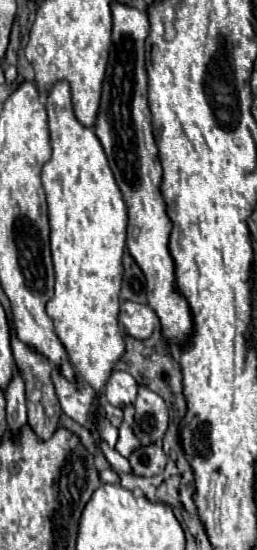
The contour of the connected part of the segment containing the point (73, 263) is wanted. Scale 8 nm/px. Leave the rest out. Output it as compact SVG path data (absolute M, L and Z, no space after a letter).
M66 80L52 86L46 100L52 158L42 168L42 184L48 196L50 212L50 248L56 270L56 292L46 304L46 314L54 322L54 332L64 344L72 366L78 370L84 382L96 392L106 384L114 362L124 354L124 340L118 326L120 284L122 284L122 254L126 246L126 204L118 192L118 184L108 166L104 148L92 128L78 122L72 108L72 92Z

